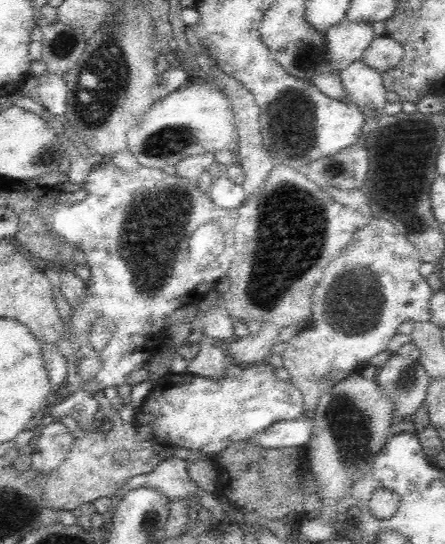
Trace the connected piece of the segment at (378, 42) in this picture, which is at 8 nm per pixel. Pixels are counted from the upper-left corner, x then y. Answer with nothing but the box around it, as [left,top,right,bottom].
[362,36,403,73]

